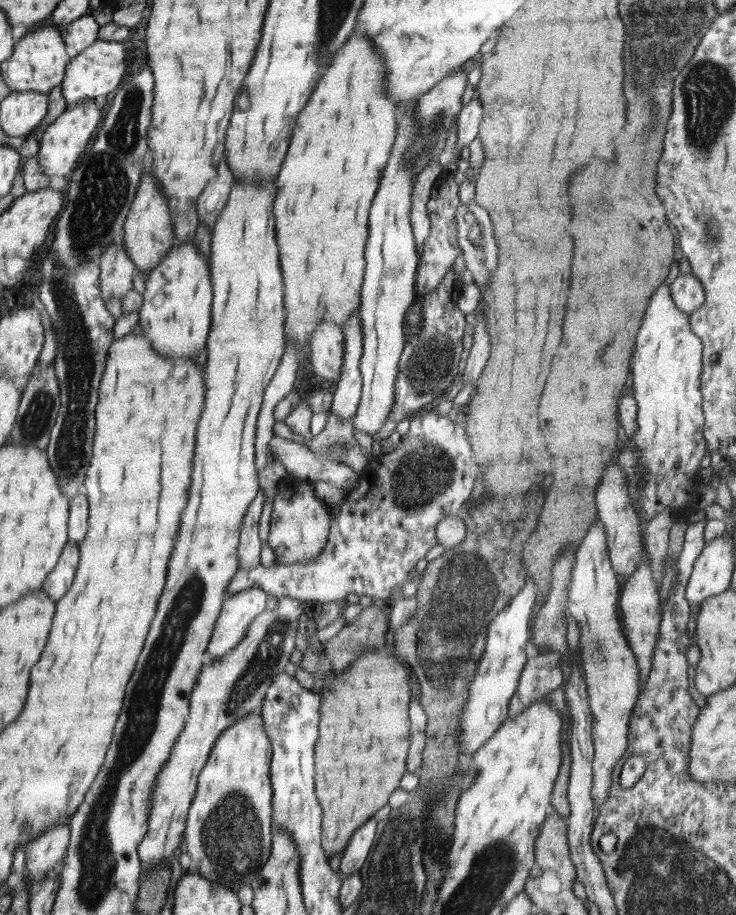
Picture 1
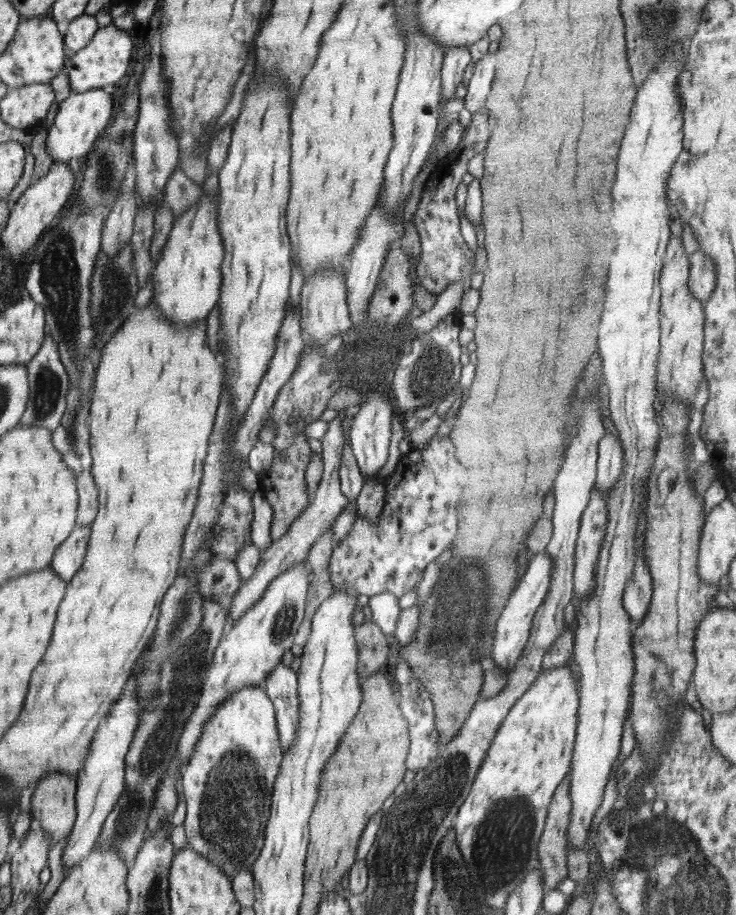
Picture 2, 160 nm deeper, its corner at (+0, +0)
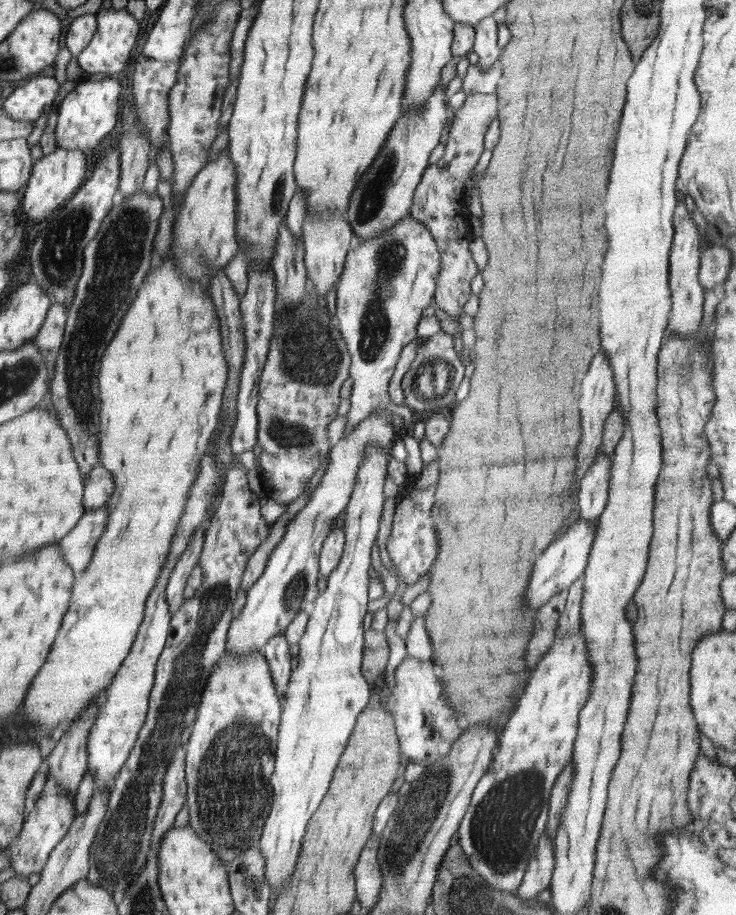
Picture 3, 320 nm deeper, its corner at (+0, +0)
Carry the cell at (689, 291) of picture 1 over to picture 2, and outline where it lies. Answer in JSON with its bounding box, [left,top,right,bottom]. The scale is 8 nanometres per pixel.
[689,251,717,300]

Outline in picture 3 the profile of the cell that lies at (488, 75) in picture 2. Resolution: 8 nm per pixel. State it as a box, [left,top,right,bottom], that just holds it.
[471,15,502,77]

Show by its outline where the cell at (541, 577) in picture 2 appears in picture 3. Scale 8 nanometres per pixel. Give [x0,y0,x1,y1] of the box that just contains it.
[526,518,597,611]

